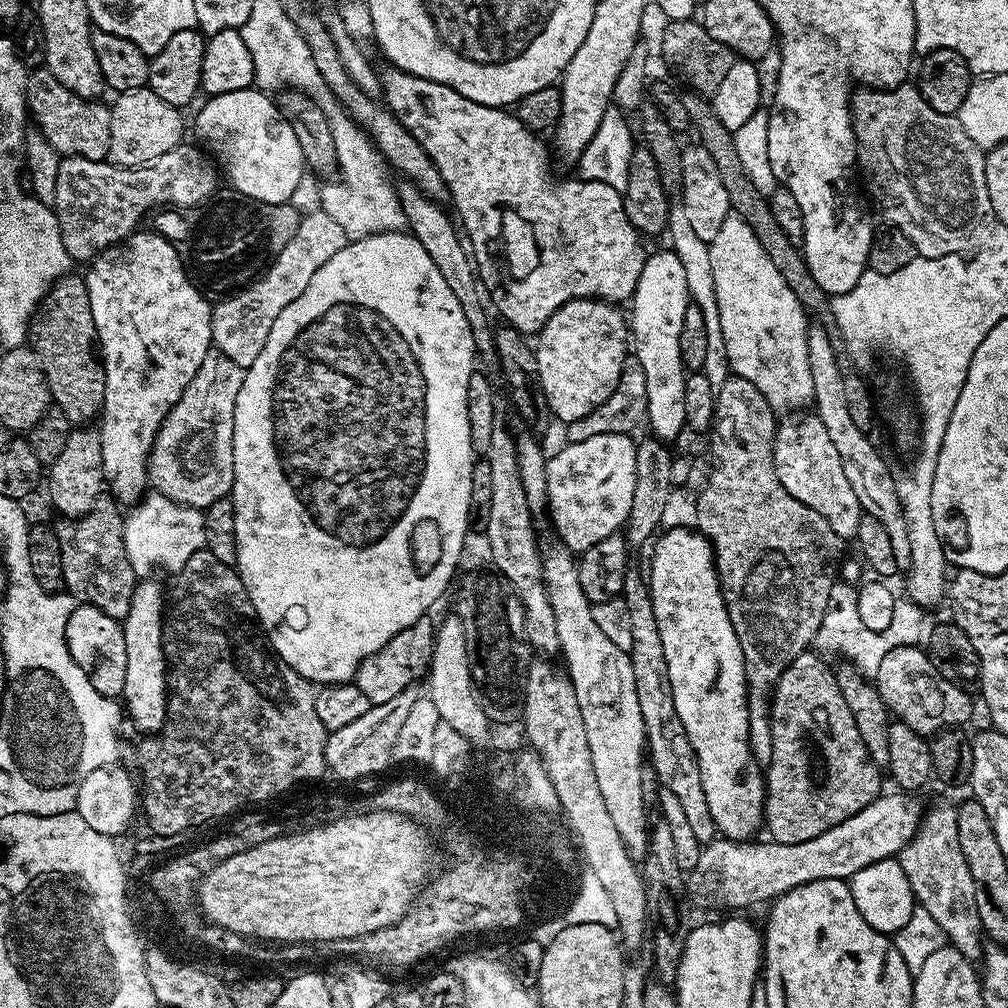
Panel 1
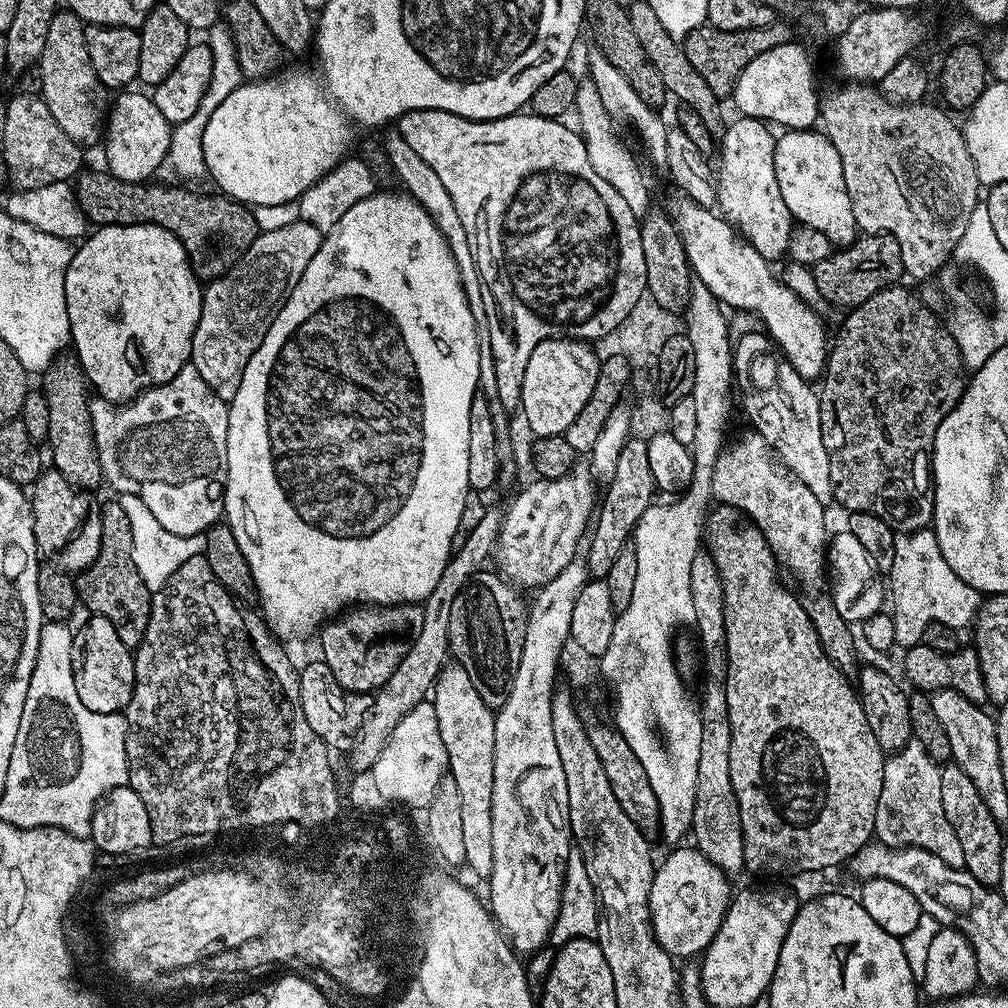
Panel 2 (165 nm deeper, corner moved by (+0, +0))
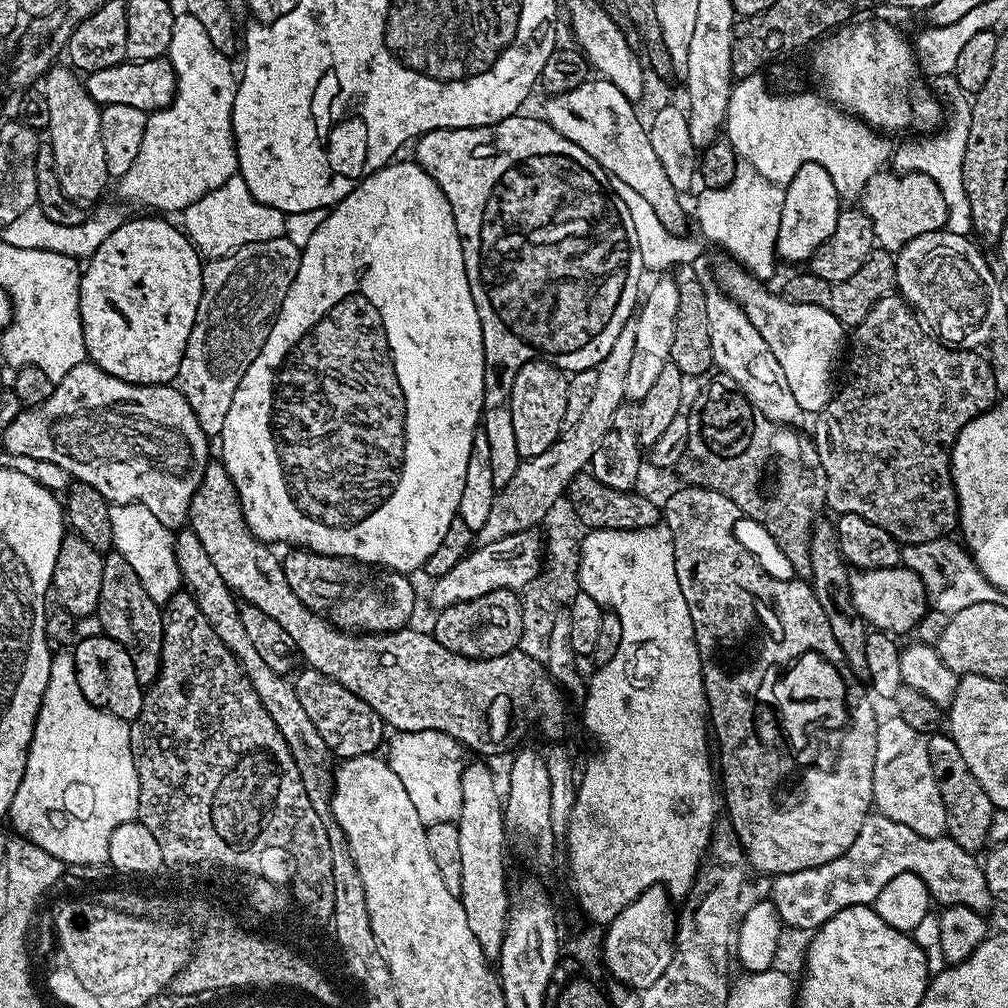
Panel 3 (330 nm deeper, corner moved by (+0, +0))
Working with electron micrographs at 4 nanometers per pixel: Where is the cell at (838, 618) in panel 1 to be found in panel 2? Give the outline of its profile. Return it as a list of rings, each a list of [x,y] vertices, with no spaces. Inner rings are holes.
[[[920,529],[914,533],[896,532],[894,540],[894,563],[888,573],[890,580],[898,585],[900,595],[893,610],[896,622],[895,638],[897,645],[909,648],[924,639],[925,628],[940,623],[957,630],[963,630],[975,621],[982,604],[980,594],[968,583],[958,578],[958,574],[942,557],[935,532]]]

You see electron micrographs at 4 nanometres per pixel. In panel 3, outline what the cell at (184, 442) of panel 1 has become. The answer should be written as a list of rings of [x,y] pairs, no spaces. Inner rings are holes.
[[[85,362],[74,366],[66,378],[55,381],[50,398],[33,408],[24,408],[10,422],[2,437],[4,452],[45,459],[62,466],[73,481],[94,486],[98,494],[113,504],[141,504],[166,527],[180,530],[188,520],[192,496],[200,488],[204,472],[208,469],[210,438],[198,426],[190,402],[179,387],[166,384],[131,384],[103,372],[98,365]]]

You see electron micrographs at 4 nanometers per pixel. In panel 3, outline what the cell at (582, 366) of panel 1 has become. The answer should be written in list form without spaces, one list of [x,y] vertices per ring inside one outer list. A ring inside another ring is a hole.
[[[543,359],[528,360],[514,378],[510,406],[512,411],[512,433],[516,443],[516,455],[520,458],[542,454],[560,437],[565,427],[566,394],[569,377],[555,364]]]

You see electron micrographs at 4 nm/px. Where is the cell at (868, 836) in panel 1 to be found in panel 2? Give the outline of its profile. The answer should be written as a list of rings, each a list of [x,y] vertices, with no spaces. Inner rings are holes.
[[[684,846],[673,847],[676,849],[664,861],[661,859],[655,869],[650,888],[649,914],[657,942],[671,957],[699,957],[710,946],[714,934],[718,934],[720,923],[728,913],[734,888],[728,885],[726,873],[714,866],[710,858],[703,856],[699,848],[680,847]]]

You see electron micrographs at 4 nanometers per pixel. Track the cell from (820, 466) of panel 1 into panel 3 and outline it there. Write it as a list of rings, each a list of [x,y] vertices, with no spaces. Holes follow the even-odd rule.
[[[708,290],[706,294],[706,318],[710,318],[710,350],[712,351],[713,365],[717,369],[720,367],[740,387],[737,389],[742,395],[758,411],[766,414],[766,418],[779,424],[800,426],[800,423],[806,420],[806,413],[802,410],[802,406],[798,406],[794,393],[790,391],[790,385],[786,383],[786,374],[782,374],[782,366],[778,366],[778,358],[774,358],[774,354],[770,354],[770,346],[766,346],[766,338],[762,338],[762,334],[758,334],[758,330],[754,330],[750,318],[746,318],[740,305],[731,300],[723,290]]]

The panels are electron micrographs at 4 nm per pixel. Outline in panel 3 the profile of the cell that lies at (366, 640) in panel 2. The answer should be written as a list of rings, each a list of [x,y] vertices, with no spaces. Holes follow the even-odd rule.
[[[303,546],[285,552],[282,563],[290,590],[302,606],[323,614],[328,623],[353,634],[396,632],[409,627],[408,619],[416,612],[416,588],[408,577],[411,575],[400,570],[372,571],[343,556],[323,556]]]

